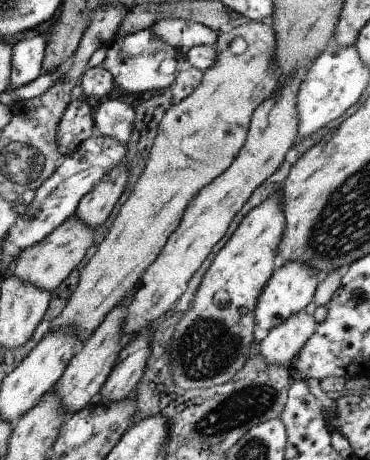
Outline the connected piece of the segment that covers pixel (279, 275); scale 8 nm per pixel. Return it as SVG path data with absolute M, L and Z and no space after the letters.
M284 262L282 266L272 271L268 282L265 282L264 288L260 290L256 304L254 306L254 320L256 326L264 332L272 330L280 322L284 322L290 314L296 314L304 310L308 303L313 300L313 294L321 275L304 264L304 262Z

